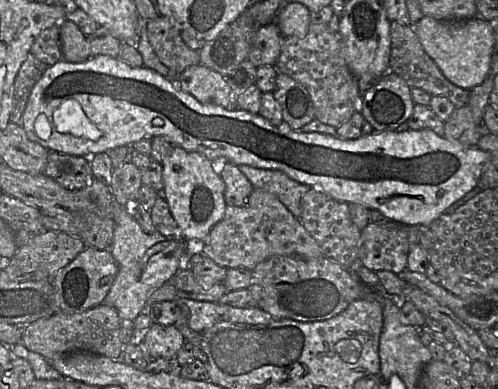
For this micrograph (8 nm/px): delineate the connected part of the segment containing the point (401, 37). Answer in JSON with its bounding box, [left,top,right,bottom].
[389,21,470,108]

